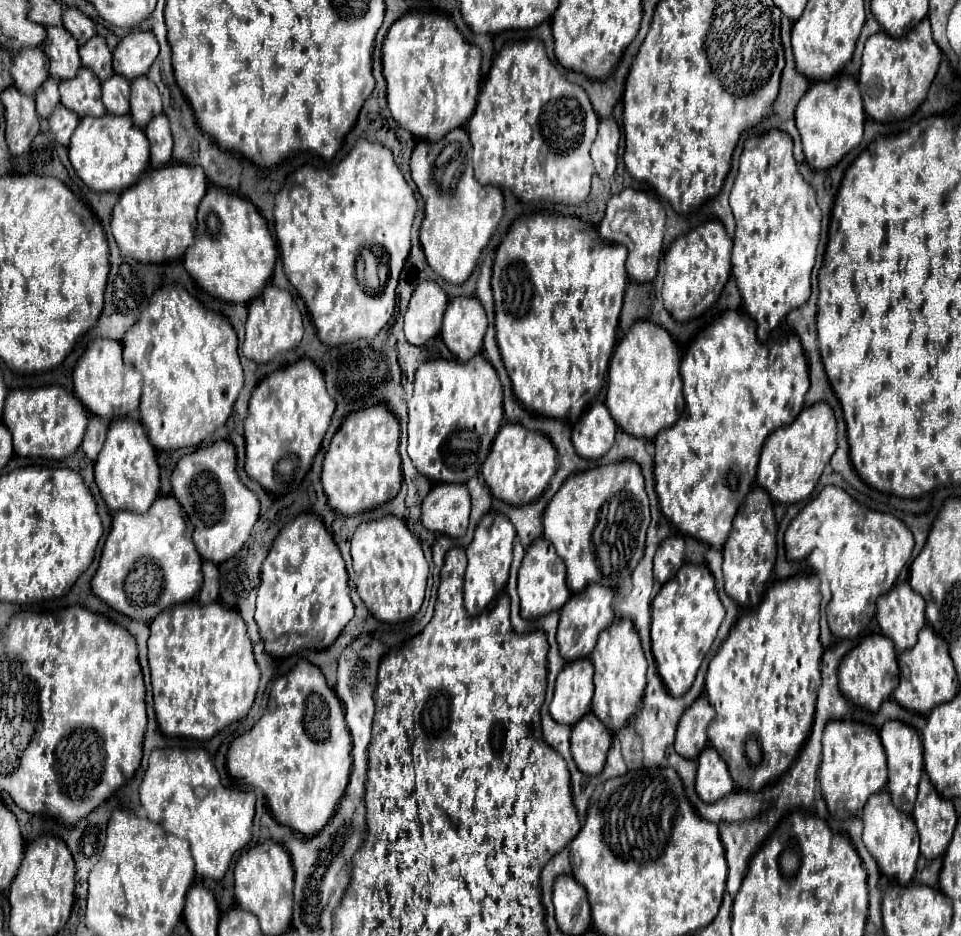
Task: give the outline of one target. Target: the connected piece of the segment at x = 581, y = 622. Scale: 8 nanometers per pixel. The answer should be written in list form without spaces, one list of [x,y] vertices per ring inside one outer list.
[[[591,584],[587,586],[583,592],[577,592],[569,598],[569,602],[561,608],[561,620],[559,620],[559,628],[557,628],[557,642],[559,642],[559,650],[561,656],[571,662],[571,660],[579,660],[579,658],[589,658],[589,654],[593,652],[595,644],[597,644],[597,636],[601,630],[605,630],[607,626],[611,626],[615,612],[613,612],[613,596],[615,592],[609,590],[609,586],[597,586]]]

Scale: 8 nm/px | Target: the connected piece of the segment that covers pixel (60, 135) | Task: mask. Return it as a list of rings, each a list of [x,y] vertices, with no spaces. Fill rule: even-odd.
[[[59,104],[59,106],[53,110],[53,114],[49,116],[51,134],[57,138],[57,142],[61,142],[61,144],[65,144],[65,146],[69,144],[69,138],[71,138],[71,134],[75,132],[77,124],[79,124],[79,116],[77,116],[73,110],[65,108],[63,104]]]

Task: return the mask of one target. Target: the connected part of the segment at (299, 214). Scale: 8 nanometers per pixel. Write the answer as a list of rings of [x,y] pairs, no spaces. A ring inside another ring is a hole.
[[[361,138],[353,150],[331,168],[319,170],[307,164],[287,176],[281,192],[275,198],[275,234],[285,274],[305,300],[317,328],[317,336],[323,344],[339,346],[361,338],[375,338],[381,328],[387,326],[397,302],[397,280],[411,248],[411,224],[415,212],[417,202],[413,190],[405,182],[393,152],[365,138]],[[371,244],[379,244],[389,252],[389,280],[385,294],[379,298],[371,298],[365,290],[361,290],[355,278],[355,260],[361,248]]]

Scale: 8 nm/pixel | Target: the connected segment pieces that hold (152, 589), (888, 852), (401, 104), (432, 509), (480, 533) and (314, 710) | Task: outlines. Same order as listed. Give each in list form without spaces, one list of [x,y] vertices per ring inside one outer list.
[[[159,496],[147,514],[137,512],[113,514],[113,526],[103,546],[99,568],[91,578],[91,592],[105,604],[109,604],[113,610],[149,624],[157,614],[161,614],[161,610],[167,610],[169,606],[181,602],[189,602],[197,596],[197,590],[201,590],[201,562],[203,558],[193,544],[183,506],[173,496]]]
[[[883,790],[869,798],[863,810],[863,824],[865,824],[865,830],[863,830],[865,848],[873,854],[873,858],[881,866],[883,876],[887,876],[889,880],[901,886],[911,884],[915,876],[915,868],[917,868],[917,858],[919,858],[919,834],[917,834],[913,818],[909,814],[901,814],[893,806],[889,792]]]
[[[409,12],[395,20],[383,42],[383,76],[387,80],[387,104],[393,120],[419,140],[441,140],[449,130],[463,126],[475,106],[481,88],[481,50],[463,40],[455,24],[441,14]]]
[[[437,484],[421,504],[421,522],[427,530],[461,538],[467,532],[471,498],[465,484]]]
[[[487,512],[477,530],[475,538],[467,548],[467,572],[464,575],[464,606],[469,616],[481,614],[481,610],[493,600],[493,596],[505,588],[509,578],[509,568],[513,560],[513,540],[515,540],[515,528],[513,524],[499,512]]]
[[[299,660],[297,666],[275,680],[269,694],[269,704],[261,720],[245,734],[233,740],[227,752],[227,772],[237,782],[261,788],[273,818],[289,826],[293,832],[313,836],[323,830],[325,822],[335,814],[339,800],[345,794],[351,772],[351,734],[345,724],[345,710],[335,690],[327,686],[321,670],[307,660]]]

